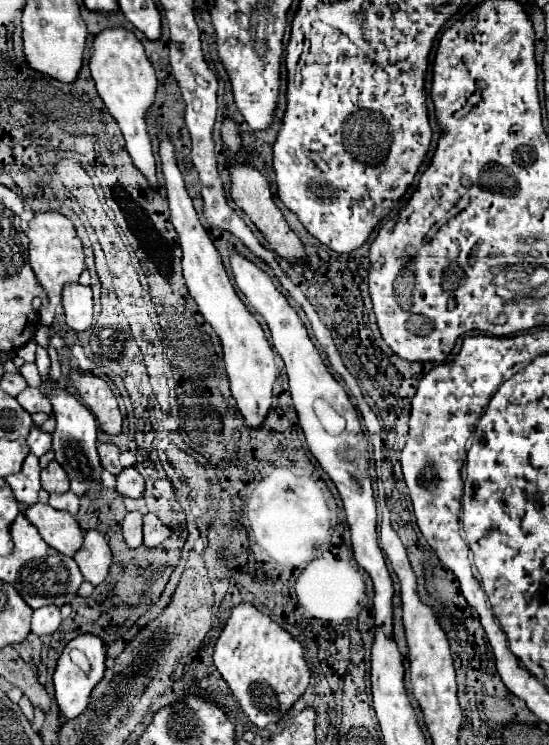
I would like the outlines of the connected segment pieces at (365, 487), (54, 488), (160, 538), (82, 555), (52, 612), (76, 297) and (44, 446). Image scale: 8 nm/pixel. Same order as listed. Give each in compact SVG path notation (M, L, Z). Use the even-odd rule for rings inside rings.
M235 248L231 250L229 260L231 260L233 274L235 274L235 284L247 296L251 306L265 318L271 330L271 344L285 362L287 378L289 378L289 392L291 392L291 398L299 416L299 426L303 428L303 434L307 438L307 446L339 490L339 496L347 512L347 522L351 528L355 562L369 572L375 584L375 598L373 598L375 624L383 626L385 634L391 634L393 630L393 620L391 620L393 582L385 566L383 550L377 544L375 498L373 498L373 488L371 488L371 476L367 472L365 438L359 438L361 426L359 426L357 410L351 404L343 386L329 374L327 366L321 360L319 350L315 348L315 344L311 342L307 334L303 320L287 302L287 298L277 290L271 276L263 268L259 268L255 262L251 262L247 256L237 252ZM345 420L347 420L347 426L345 426ZM361 458L363 458L363 466L361 466Z
M55 460L49 462L49 466L41 470L41 486L47 492L67 492L69 490L69 478Z
M145 514L143 516L143 536L145 536L143 544L153 548L165 542L171 536L171 530L165 524L161 524L155 514Z
M87 530L83 538L83 546L79 552L75 552L73 560L81 568L83 578L87 582L91 582L93 586L101 584L111 566L111 550L103 534L97 530Z
M45 606L33 612L31 618L31 634L35 636L51 636L61 624L61 614L55 606Z
M69 284L63 288L65 322L75 332L85 332L93 320L93 296L89 286Z
M33 426L27 436L27 444L35 456L41 456L47 450L51 450L51 434L39 430L39 426Z

